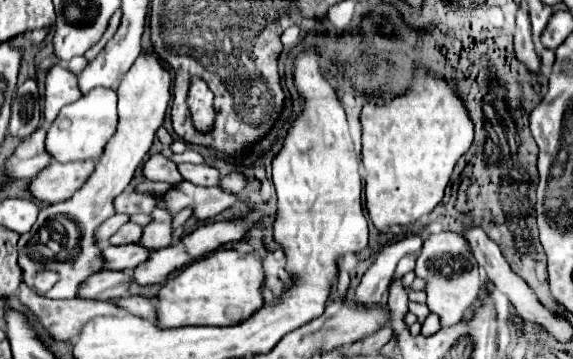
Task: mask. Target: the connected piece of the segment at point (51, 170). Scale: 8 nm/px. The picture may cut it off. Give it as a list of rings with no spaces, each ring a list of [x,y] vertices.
[[[95,160],[67,162],[67,164],[53,162],[31,180],[29,190],[37,200],[49,204],[67,200],[87,182],[87,178],[95,170],[95,164],[97,164]]]

